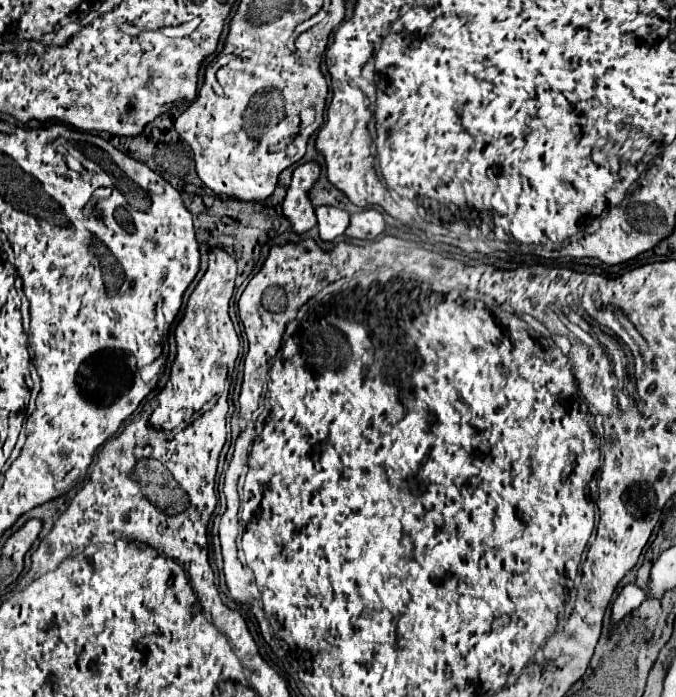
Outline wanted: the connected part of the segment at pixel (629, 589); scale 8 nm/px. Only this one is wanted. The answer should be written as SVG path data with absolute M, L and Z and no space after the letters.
M637 584L623 586L623 590L619 592L619 596L617 596L615 604L613 604L613 622L619 622L623 616L633 612L643 600L645 600L643 588L639 588Z

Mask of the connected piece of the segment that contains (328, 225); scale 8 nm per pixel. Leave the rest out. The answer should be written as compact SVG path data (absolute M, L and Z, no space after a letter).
M319 206L317 210L317 228L319 228L319 236L323 240L335 240L337 236L341 236L347 226L349 226L349 212L335 208L335 206Z

